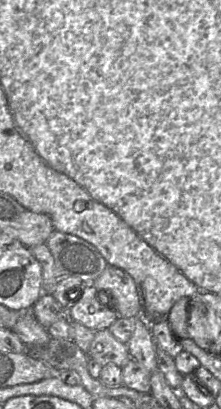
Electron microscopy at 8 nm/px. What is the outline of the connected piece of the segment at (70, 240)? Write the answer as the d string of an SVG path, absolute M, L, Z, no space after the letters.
M54 230L45 244L54 258L57 281L63 277L78 277L90 284L108 265L91 243L74 234Z

